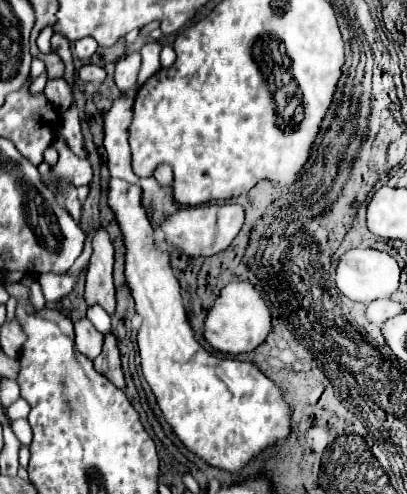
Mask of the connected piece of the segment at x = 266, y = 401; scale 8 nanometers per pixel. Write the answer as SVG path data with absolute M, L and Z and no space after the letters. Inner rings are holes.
M122 179L108 181L108 207L112 209L114 219L120 225L126 247L124 275L136 303L136 313L142 317L142 327L136 339L142 359L142 373L150 383L158 405L166 421L172 425L176 437L206 463L232 473L240 471L260 449L276 443L280 437L286 437L290 433L290 409L282 399L282 391L256 365L234 359L220 359L216 355L210 355L210 351L206 351L196 341L194 329L182 303L180 283L172 271L170 253L164 249L162 243L156 243L154 229L148 223L140 199L142 193L138 185L130 185Z

